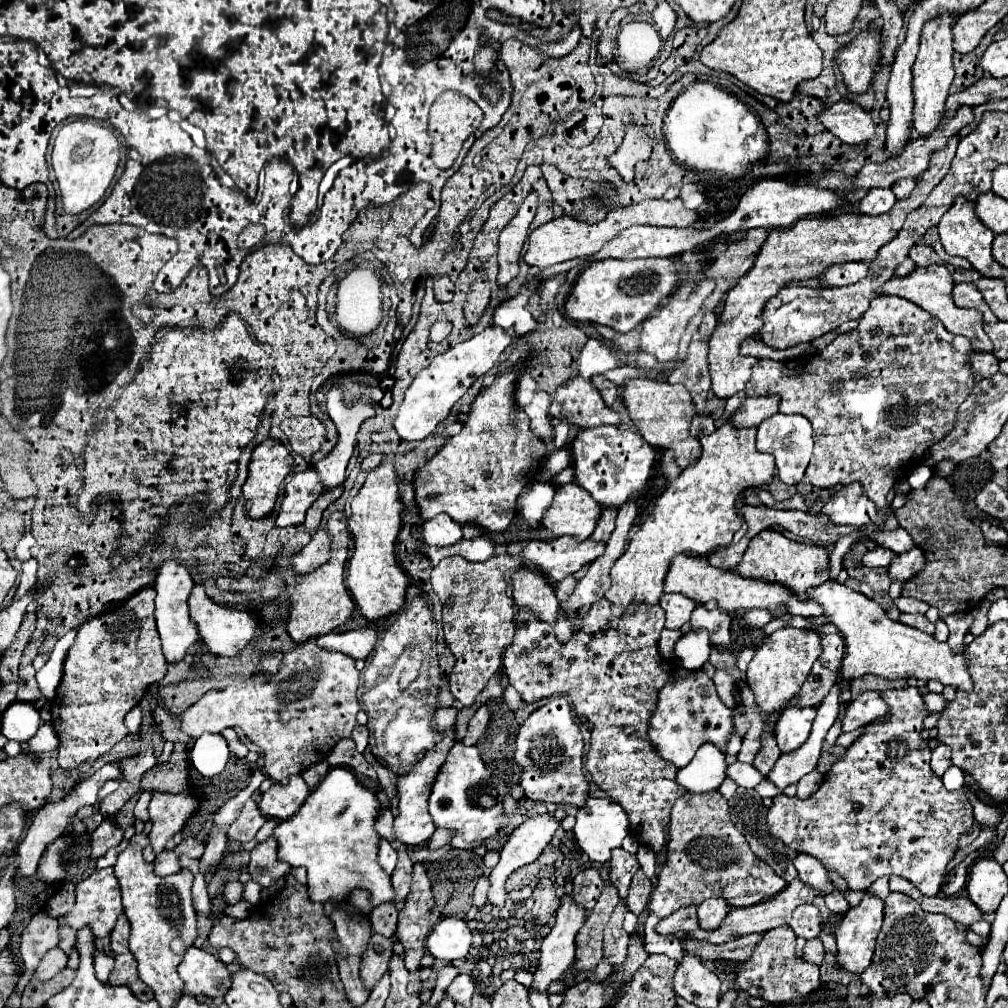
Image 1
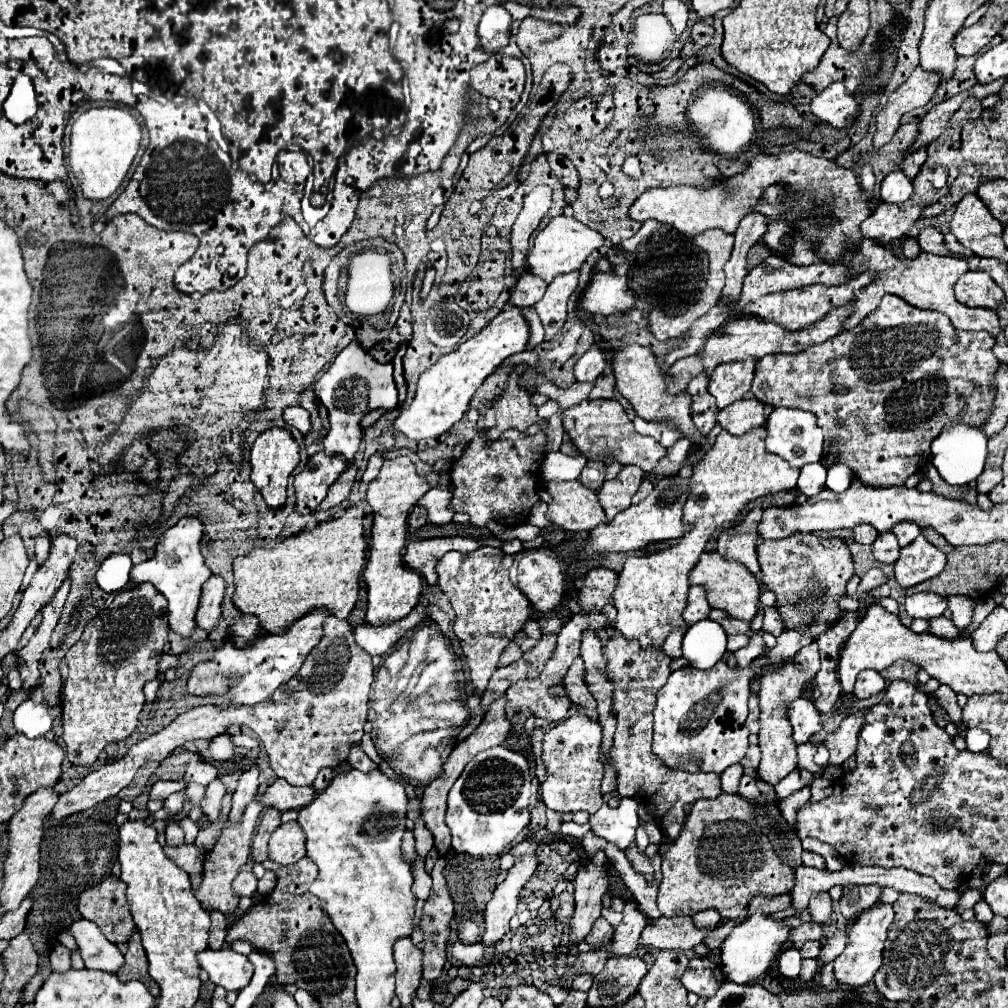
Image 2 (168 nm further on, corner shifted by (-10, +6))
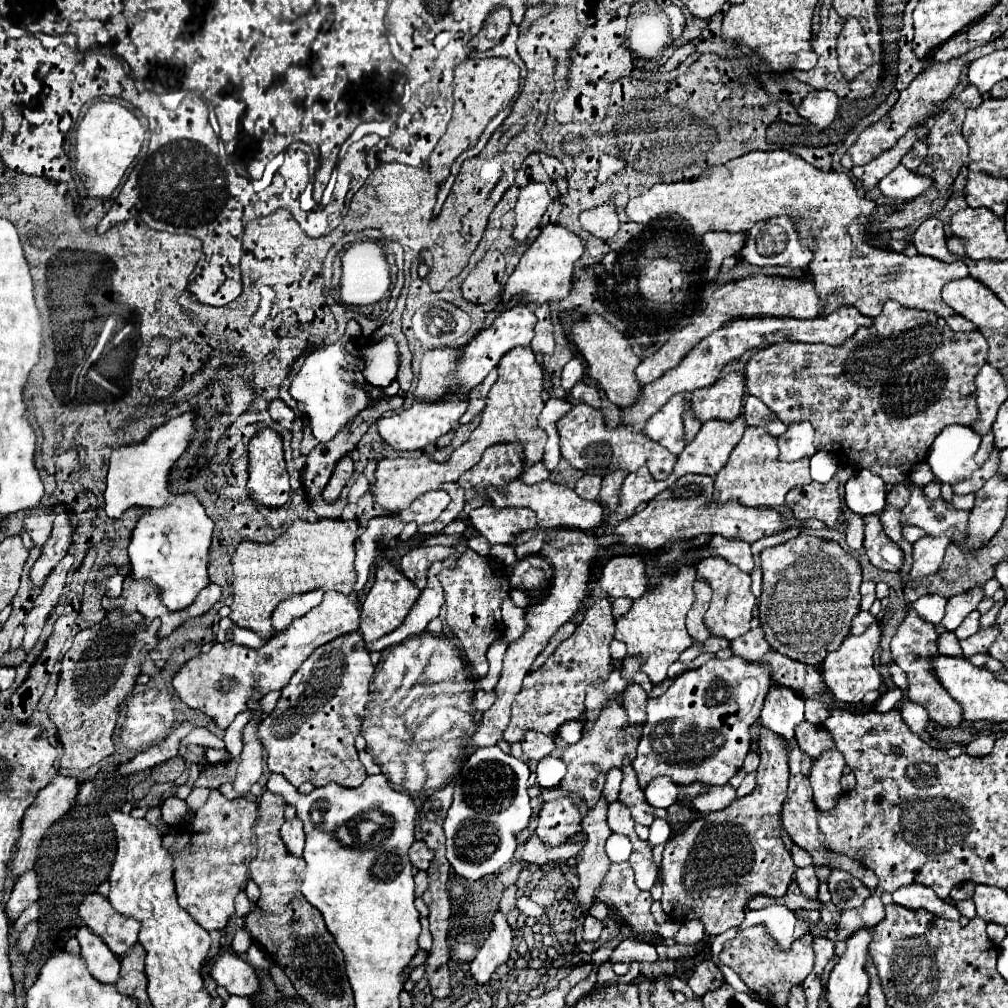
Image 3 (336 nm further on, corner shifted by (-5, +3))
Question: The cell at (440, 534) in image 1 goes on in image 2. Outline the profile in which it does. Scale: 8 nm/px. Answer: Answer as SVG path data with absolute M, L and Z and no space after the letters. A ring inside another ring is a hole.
M430 488L418 504L428 510L428 522L430 524L450 524L452 522L452 512L448 510L452 492L448 488Z

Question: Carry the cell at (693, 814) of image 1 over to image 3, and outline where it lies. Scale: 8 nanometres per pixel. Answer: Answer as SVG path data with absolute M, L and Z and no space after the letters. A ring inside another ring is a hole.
M761 727L759 757L761 757L761 765L757 769L757 787L751 795L735 799L723 811L709 813L695 819L681 835L669 839L669 845L665 845L665 851L663 851L663 861L661 861L663 911L669 915L671 921L677 921L677 923L699 919L705 927L705 933L711 937L721 935L731 927L739 927L745 917L747 903L755 895L783 897L789 883L793 881L795 863L783 845L781 823L779 823L783 801L787 797L787 779L789 779L785 739Z

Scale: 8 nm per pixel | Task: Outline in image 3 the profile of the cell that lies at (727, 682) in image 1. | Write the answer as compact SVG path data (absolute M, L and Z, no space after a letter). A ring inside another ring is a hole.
M755 625L753 629L749 629L745 635L737 637L731 641L731 649L737 657L743 659L759 659L763 657L771 647L763 637L763 629L759 625Z

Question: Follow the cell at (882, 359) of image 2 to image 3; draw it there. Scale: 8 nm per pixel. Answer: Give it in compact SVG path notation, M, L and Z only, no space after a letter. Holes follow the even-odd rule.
M887 301L881 315L877 319L873 319L873 327L865 329L861 327L851 339L847 339L843 345L839 347L831 347L831 345L809 345L809 343L797 343L797 341L783 341L783 343L775 343L769 345L765 349L759 349L757 353L751 355L751 359L747 361L747 391L749 395L761 399L785 425L791 423L799 423L799 421L809 421L815 429L815 447L821 451L831 451L835 453L835 457L839 459L841 465L847 465L855 471L859 469L869 469L871 473L877 473L885 483L901 483L913 465L923 463L929 447L933 443L933 439L947 427L947 425L969 425L973 423L973 419L977 419L979 411L977 411L977 403L975 403L975 375L979 373L979 369L985 365L985 357L987 357L987 341L983 339L983 335L979 335L979 331L969 331L969 333L955 333L949 329L949 325L937 317L931 311L921 311L921 309L907 309L895 301Z

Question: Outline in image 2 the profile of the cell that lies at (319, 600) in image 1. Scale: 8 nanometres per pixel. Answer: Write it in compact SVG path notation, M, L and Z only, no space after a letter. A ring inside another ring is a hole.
M350 507L339 518L319 523L311 530L302 530L300 534L282 540L276 548L256 548L246 556L234 560L234 596L232 602L242 614L254 614L260 618L260 624L270 634L282 634L292 626L300 616L306 616L312 610L328 610L336 618L346 618L356 600L358 600L358 582L366 564L366 540L364 540L363 520L365 512L359 507Z

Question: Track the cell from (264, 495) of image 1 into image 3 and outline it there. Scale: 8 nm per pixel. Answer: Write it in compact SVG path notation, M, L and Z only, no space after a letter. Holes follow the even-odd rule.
M259 429L253 439L249 441L249 483L247 483L247 491L249 497L261 505L267 507L281 507L287 503L289 499L289 473L285 467L285 459L283 459L283 443L281 443L281 435L271 429Z

